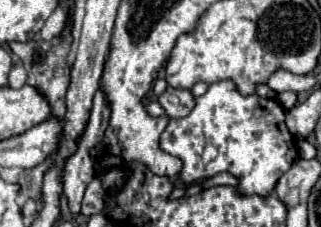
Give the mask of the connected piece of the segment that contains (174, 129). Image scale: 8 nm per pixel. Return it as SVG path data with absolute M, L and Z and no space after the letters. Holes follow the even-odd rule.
M224 80L210 84L208 92L196 98L194 110L178 120L170 120L160 136L160 148L184 162L180 180L192 184L202 178L210 178L218 172L234 174L240 184L242 194L266 196L274 190L276 180L290 168L298 158L296 140L286 128L284 108L270 98L260 98L258 94L240 94L234 82ZM212 144L218 156L210 162L202 162L204 148Z

